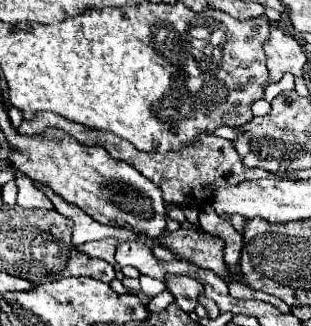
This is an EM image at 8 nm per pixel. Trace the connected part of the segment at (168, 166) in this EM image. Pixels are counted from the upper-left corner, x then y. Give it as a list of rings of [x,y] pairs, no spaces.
[[[52,112],[36,116],[34,120],[24,120],[22,126],[18,128],[18,134],[36,136],[36,134],[44,134],[46,128],[58,128],[58,130],[66,132],[68,136],[76,138],[78,142],[82,142],[86,146],[106,146],[110,156],[114,156],[116,160],[132,164],[148,180],[152,180],[162,190],[164,200],[168,204],[182,204],[182,206],[198,206],[200,204],[200,206],[204,206],[204,204],[212,204],[214,194],[216,194],[218,188],[238,186],[242,180],[260,180],[260,178],[280,180],[280,176],[270,174],[266,170],[244,166],[242,158],[238,156],[238,152],[236,152],[236,148],[232,144],[232,140],[218,138],[218,136],[202,136],[202,140],[198,140],[198,144],[192,144],[190,148],[186,148],[186,152],[166,152],[166,154],[140,152],[128,140],[122,140],[120,136],[114,136],[112,132],[86,128],[86,126],[74,124],[74,122],[70,122],[70,120],[62,118],[62,116],[54,116]]]

